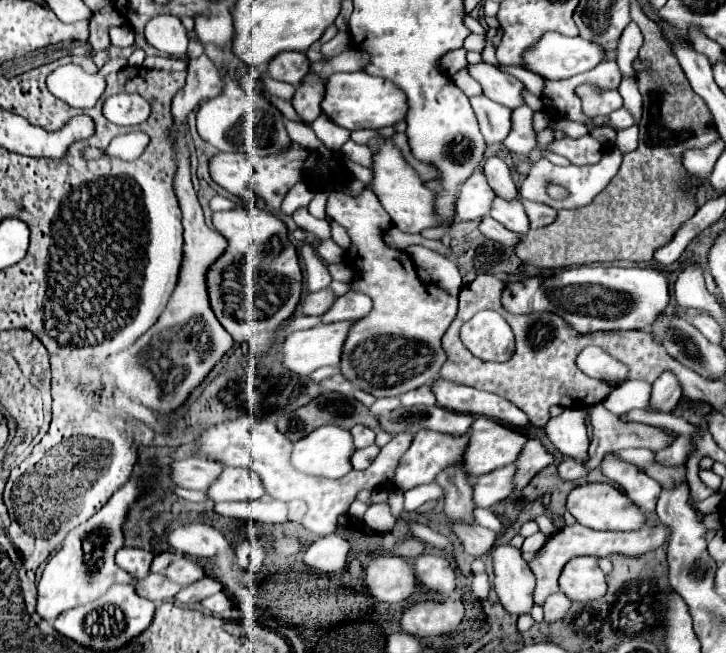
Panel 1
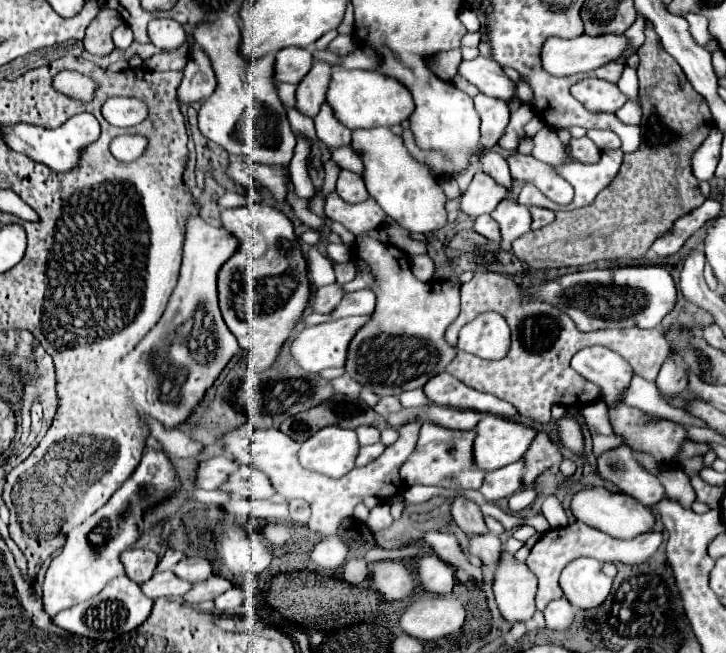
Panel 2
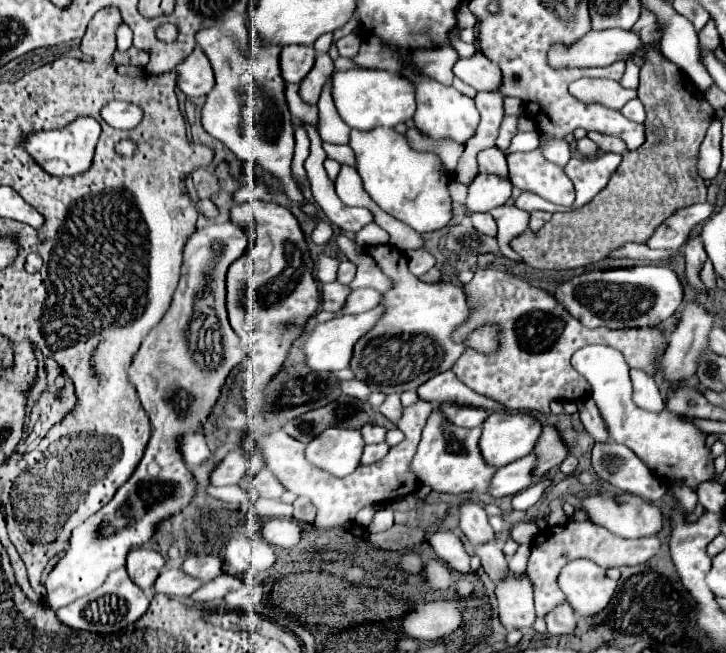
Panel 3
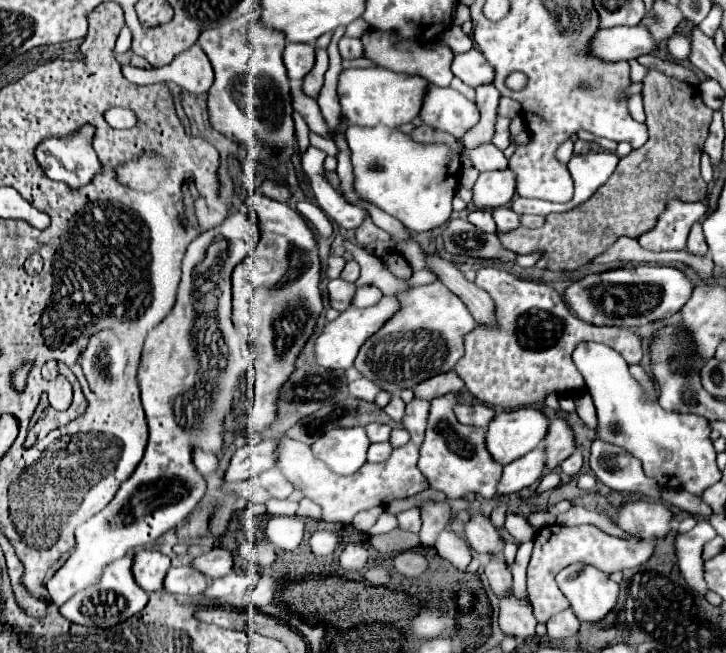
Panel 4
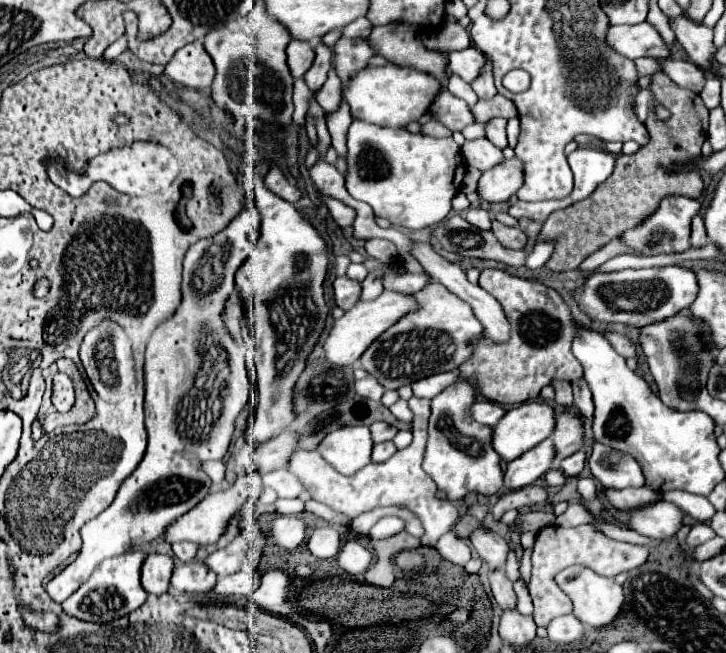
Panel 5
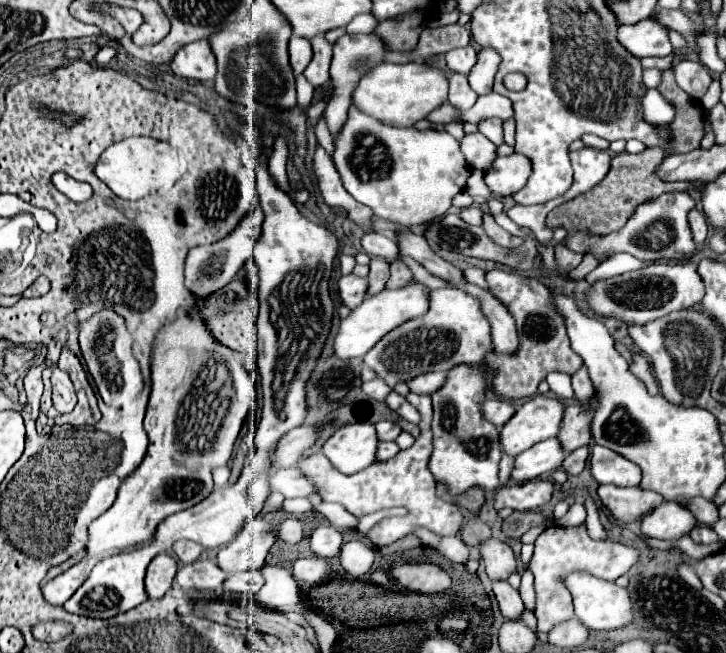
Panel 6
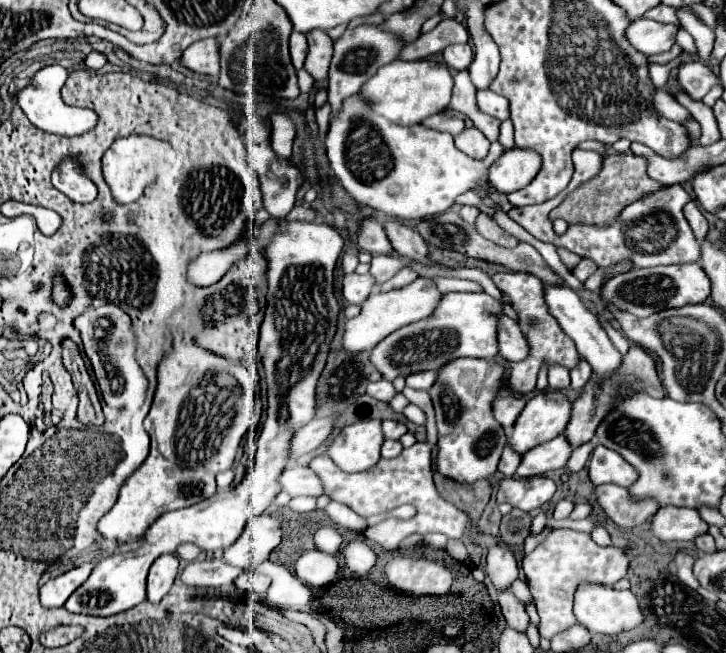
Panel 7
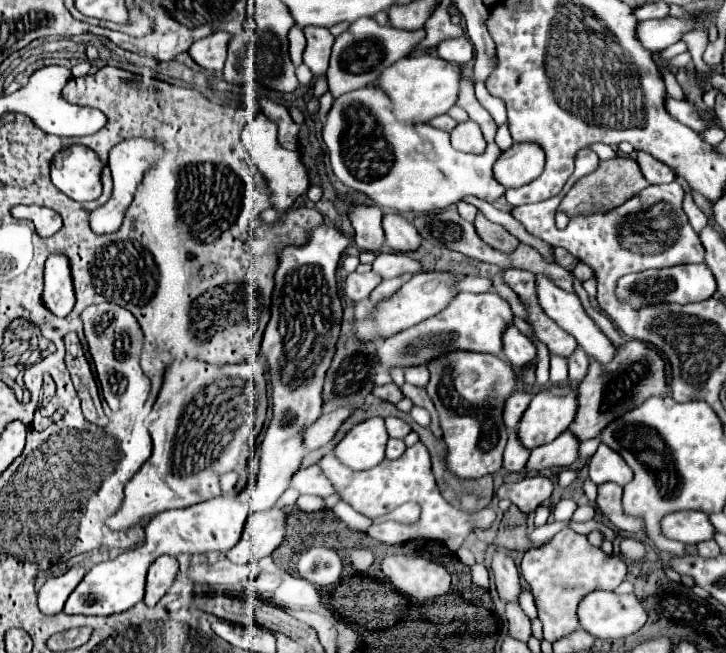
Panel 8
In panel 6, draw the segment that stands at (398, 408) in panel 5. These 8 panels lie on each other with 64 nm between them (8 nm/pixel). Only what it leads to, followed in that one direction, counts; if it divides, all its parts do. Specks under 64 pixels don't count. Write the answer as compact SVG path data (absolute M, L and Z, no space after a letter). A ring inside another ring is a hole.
M408 402L402 404L402 408L398 410L398 414L400 414L404 420L412 422L412 424L418 424L418 422L420 422L420 412L418 412L412 404L408 404Z

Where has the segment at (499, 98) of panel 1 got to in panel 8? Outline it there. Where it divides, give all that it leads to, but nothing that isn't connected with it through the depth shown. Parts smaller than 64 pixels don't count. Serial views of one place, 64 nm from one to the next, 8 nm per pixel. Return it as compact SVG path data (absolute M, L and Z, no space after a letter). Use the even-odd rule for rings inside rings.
M460 36L460 38L450 38L450 40L444 40L436 46L436 52L440 58L448 60L448 62L458 62L458 64L466 64L470 58L472 58L472 42L466 38L466 36Z

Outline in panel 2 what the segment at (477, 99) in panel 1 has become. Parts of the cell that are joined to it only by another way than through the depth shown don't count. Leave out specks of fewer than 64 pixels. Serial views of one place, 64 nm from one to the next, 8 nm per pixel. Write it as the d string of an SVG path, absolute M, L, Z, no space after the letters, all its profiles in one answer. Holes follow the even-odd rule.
M484 94L474 96L474 106L482 118L479 148L475 151L476 154L480 154L485 149L492 148L493 144L496 144L496 140L504 134L510 110L504 100L484 96Z

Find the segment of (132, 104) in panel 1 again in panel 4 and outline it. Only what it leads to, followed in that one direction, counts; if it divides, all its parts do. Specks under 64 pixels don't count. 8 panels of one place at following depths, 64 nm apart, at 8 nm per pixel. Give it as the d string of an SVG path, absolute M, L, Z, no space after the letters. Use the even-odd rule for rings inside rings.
M126 108L108 110L108 124L112 128L132 128L136 124L136 114Z

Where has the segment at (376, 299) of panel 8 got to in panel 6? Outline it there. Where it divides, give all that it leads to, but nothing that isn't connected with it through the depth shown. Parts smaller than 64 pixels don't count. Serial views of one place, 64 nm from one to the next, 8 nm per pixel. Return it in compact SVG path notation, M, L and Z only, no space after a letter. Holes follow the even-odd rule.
M394 260L392 262L392 276L386 284L386 288L402 288L412 280L412 272L410 268L402 262L402 260Z

